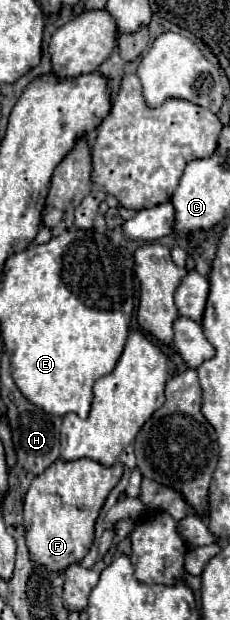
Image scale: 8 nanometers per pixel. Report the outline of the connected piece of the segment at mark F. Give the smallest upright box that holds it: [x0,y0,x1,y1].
[24,459,122,573]

